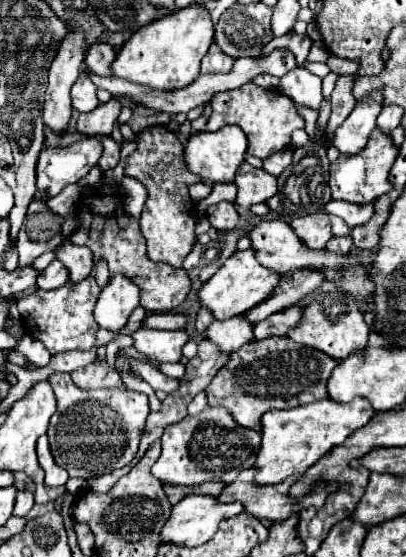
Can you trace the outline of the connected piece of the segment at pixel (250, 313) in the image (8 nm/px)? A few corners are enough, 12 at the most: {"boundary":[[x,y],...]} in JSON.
{"boundary":[[310,267],[286,273],[242,317],[252,325],[302,301],[326,277]]}

